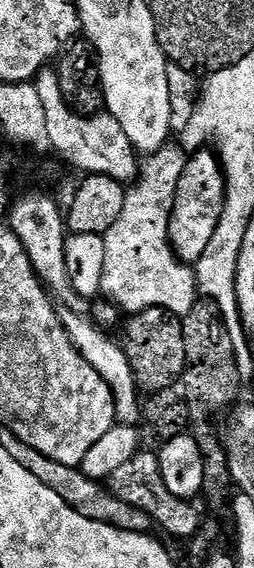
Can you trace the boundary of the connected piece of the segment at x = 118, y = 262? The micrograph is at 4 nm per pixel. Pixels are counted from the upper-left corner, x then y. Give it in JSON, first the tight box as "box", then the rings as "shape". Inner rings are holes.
{"box":[101,141,199,317],"shape":[[[170,141],[144,156],[135,182],[126,190],[119,221],[115,221],[105,235],[101,295],[114,299],[129,313],[162,307],[184,317],[199,300],[198,288],[189,287],[189,282],[192,284],[195,279],[190,264],[182,263],[169,244],[169,218],[175,189],[179,177],[183,177],[187,158],[187,151],[176,147],[175,143]]]}

